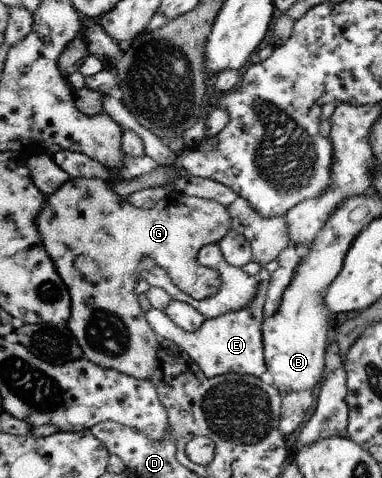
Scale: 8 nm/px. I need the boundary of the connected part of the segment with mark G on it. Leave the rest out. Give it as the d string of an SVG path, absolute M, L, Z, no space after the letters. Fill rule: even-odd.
M86 176L70 178L57 192L49 195L38 214L36 225L47 254L51 256L57 274L67 287L70 315L64 324L83 356L102 367L143 380L157 372L156 352L162 342L151 330L137 301L135 286L140 276L139 262L144 256L153 257L157 266L166 270L178 289L198 301L212 297L221 286L220 274L215 269L200 265L198 252L205 245L218 243L231 230L227 207L217 201L174 192L153 208L140 209L112 191L109 181Z

